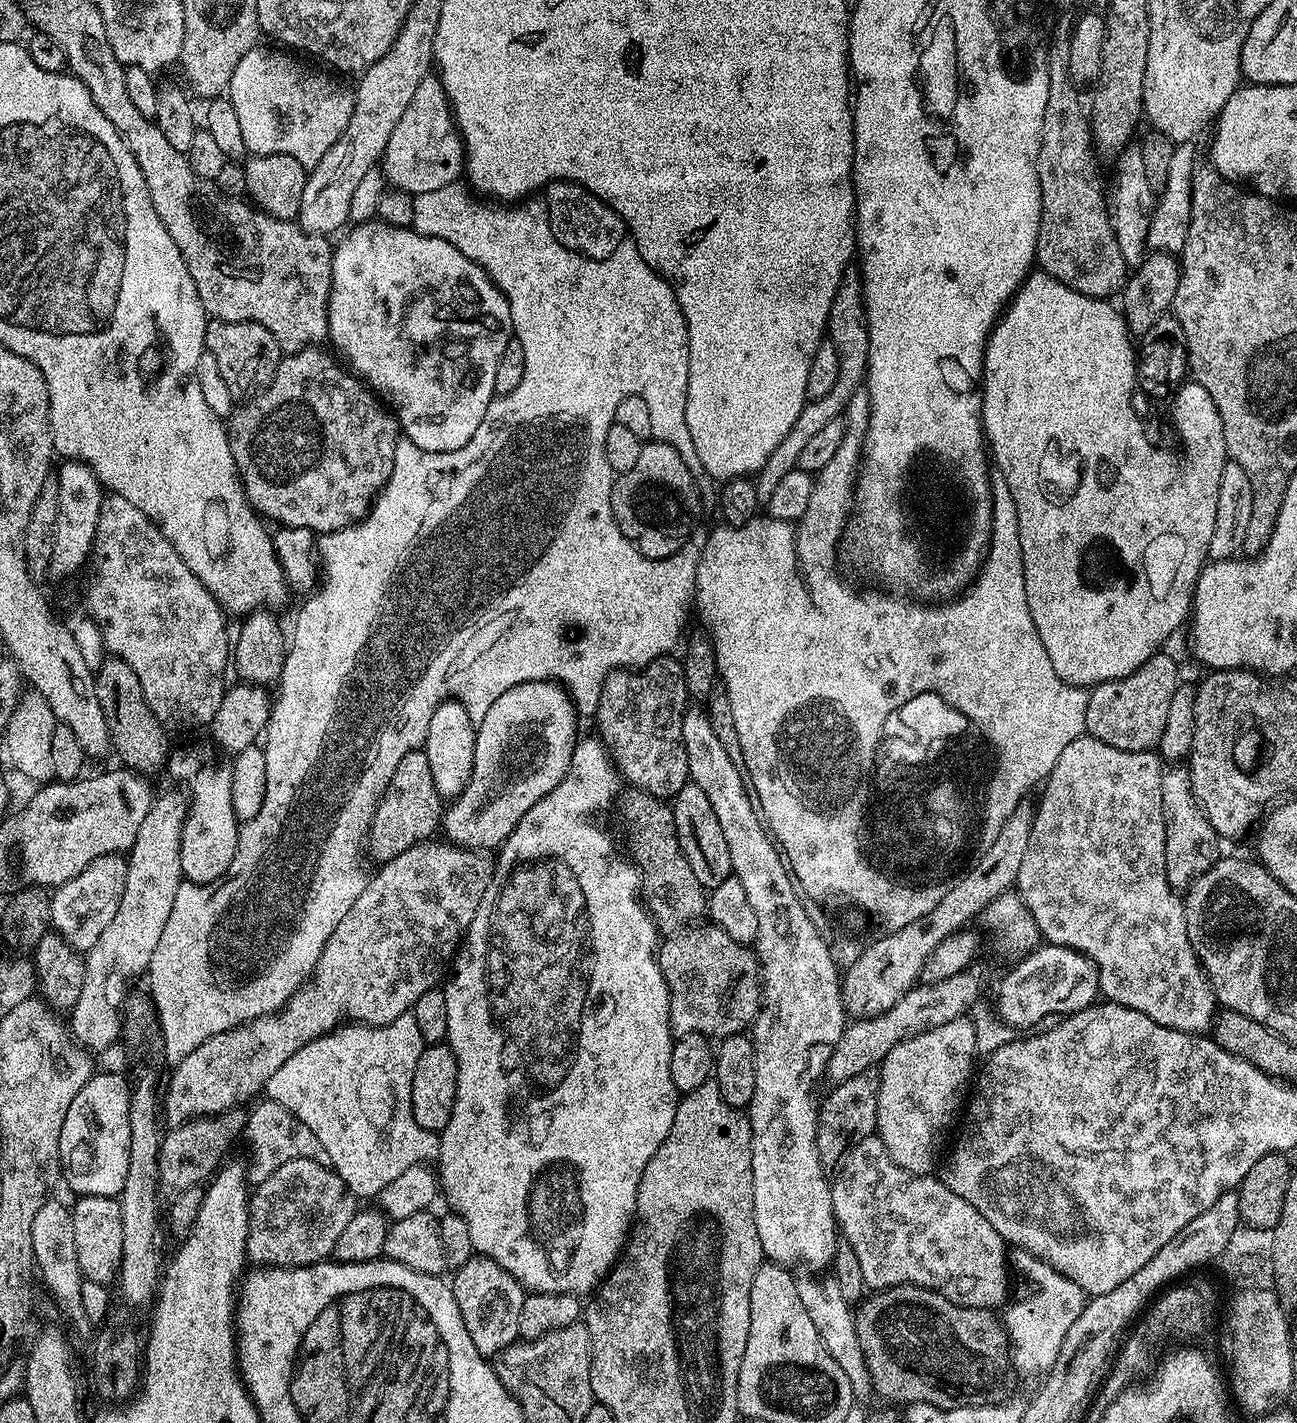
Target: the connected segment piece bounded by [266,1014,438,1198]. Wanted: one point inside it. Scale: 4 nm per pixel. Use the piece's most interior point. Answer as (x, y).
(353, 1087)

